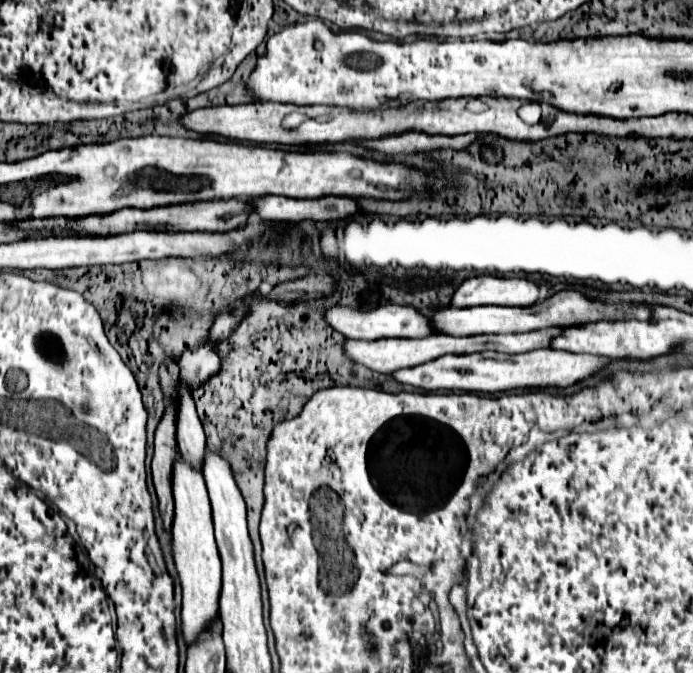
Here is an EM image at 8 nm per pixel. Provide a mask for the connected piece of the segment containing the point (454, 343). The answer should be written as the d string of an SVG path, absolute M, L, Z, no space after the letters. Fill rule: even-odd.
M540 329L540 331L530 331L530 333L520 333L520 335L470 335L470 337L452 337L452 335L432 335L424 339L378 339L378 341L346 341L346 353L350 355L352 361L366 365L372 371L392 375L398 369L406 367L416 367L428 361L434 361L442 355L470 355L478 351L498 351L498 353L524 353L524 351L534 351L542 347L550 347L552 339L562 335L562 329Z

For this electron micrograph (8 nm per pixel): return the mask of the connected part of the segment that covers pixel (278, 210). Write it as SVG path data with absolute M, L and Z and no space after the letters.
M266 195L250 199L254 213L260 219L274 221L338 221L360 213L360 205L348 197L320 197L320 199L290 199Z

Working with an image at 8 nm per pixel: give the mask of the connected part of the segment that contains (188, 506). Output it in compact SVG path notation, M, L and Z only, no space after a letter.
M180 453L174 463L172 489L176 515L172 521L172 539L174 539L174 561L182 585L182 631L186 643L192 643L202 629L206 629L212 619L218 615L218 597L220 597L220 555L214 541L212 511L206 491L204 477L198 469L192 469L182 461Z

